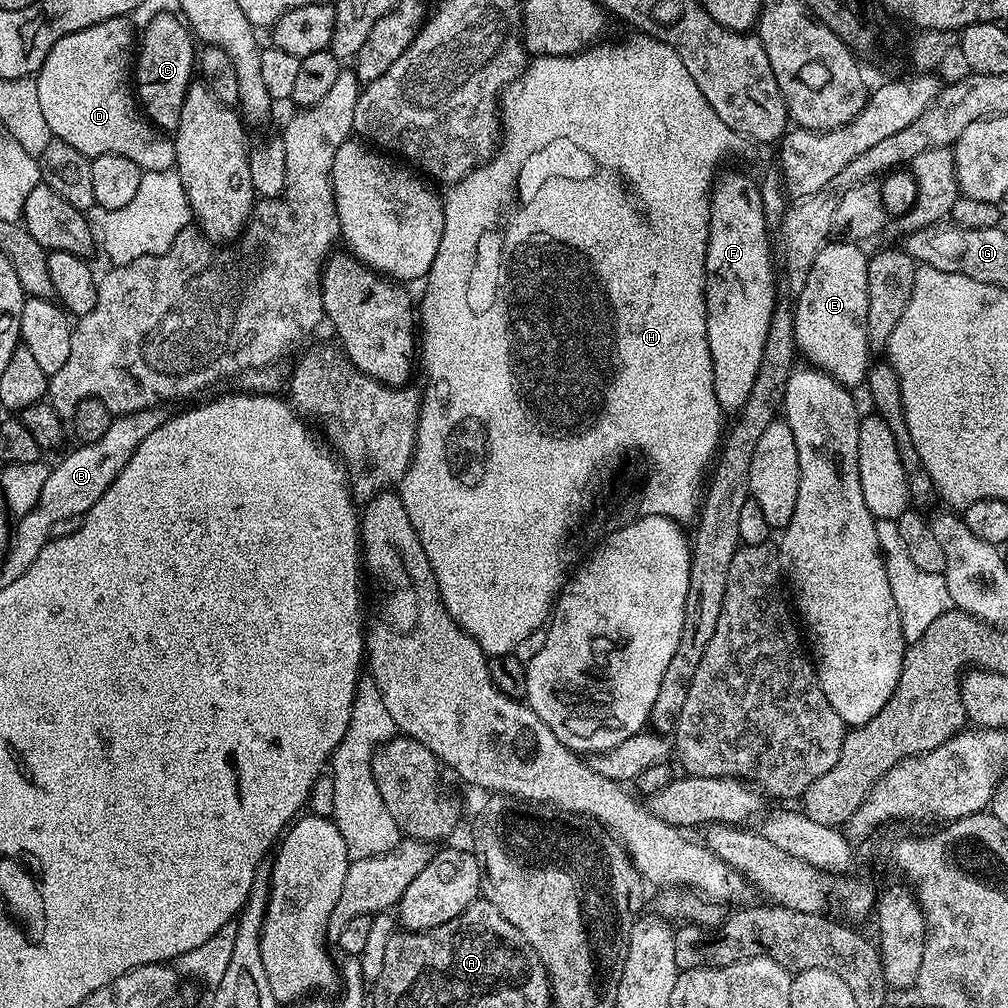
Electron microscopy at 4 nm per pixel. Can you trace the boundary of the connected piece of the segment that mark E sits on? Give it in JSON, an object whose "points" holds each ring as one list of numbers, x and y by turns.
{"points":[[836,239,818,250,818,258,814,258,814,266,810,266,810,274,806,274,806,282,795,297,794,338,799,355,804,355,811,367,821,368,845,386,863,385,870,367,866,330,869,253,863,252,859,243]]}

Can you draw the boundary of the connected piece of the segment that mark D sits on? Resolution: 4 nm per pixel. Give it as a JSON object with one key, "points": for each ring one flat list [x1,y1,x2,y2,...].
{"points":[[128,16,106,18,106,22,86,26,54,42,40,71,34,76,42,114,53,137,74,146,78,154,89,158,102,154,122,154,122,158,130,158,144,172,173,170,176,167,176,141,144,115,134,91,134,49,138,44,138,32,132,29,130,21]]}

